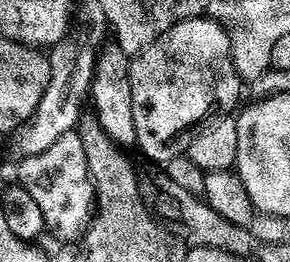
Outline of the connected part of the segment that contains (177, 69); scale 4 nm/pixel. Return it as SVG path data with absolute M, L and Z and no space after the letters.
M192 16L170 26L170 30L131 57L128 77L134 106L135 147L160 166L187 153L184 130L231 113L241 103L242 81L232 61L231 35L211 16Z

